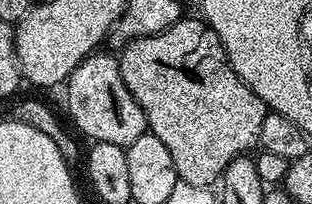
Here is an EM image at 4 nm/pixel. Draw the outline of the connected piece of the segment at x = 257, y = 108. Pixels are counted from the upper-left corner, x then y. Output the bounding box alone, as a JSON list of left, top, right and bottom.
[119,17,268,186]

